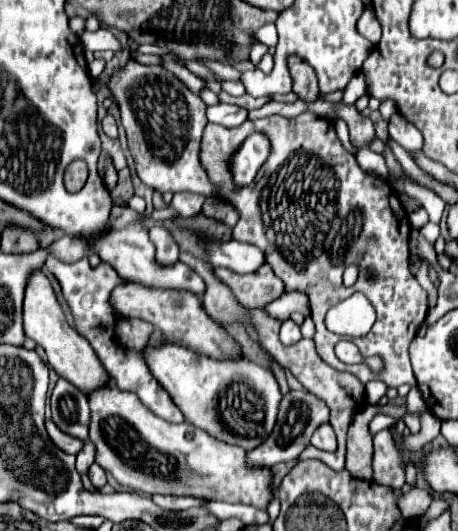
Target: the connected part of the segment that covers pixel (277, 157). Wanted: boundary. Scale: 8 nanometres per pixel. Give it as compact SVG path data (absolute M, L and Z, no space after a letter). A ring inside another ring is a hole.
M301 113L293 119L271 115L245 121L233 129L207 123L201 147L201 161L211 181L219 187L221 197L241 213L239 223L233 227L233 239L257 245L263 251L273 273L285 283L285 293L299 291L309 297L311 317L317 327L315 345L321 359L339 371L355 375L363 385L373 379L389 387L403 383L415 385L409 343L427 317L429 301L427 291L409 269L411 225L405 209L397 203L393 187L381 177L363 173L355 155L337 139L333 123L313 113ZM255 131L269 135L273 153L253 187L233 189L227 167L229 157L237 145ZM345 265L359 267L359 277L353 287L343 285ZM355 291L361 291L371 305L375 305L377 321L365 337L351 341L363 357L381 355L385 361L383 373L373 373L365 363L347 365L335 359L333 347L343 337L325 327L325 313L333 303L341 303Z

